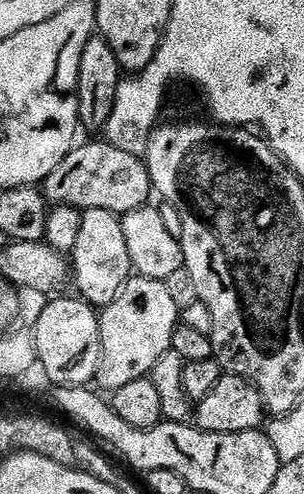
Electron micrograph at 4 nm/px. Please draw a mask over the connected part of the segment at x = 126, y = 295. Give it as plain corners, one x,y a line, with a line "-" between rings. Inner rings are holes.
141,276
131,277
122,292
118,294
118,298
110,305
103,307
101,311
100,324
96,326
97,337
104,334
110,340
110,358
112,358
112,366
110,368
100,368
95,376
102,378
102,384
97,388
102,392
114,392
121,390
125,386
129,386
148,373
160,360
160,358
169,350
174,338
174,326
178,322
178,316
181,317
182,311
177,307
176,300
172,294
171,287
167,283
154,281
151,278

